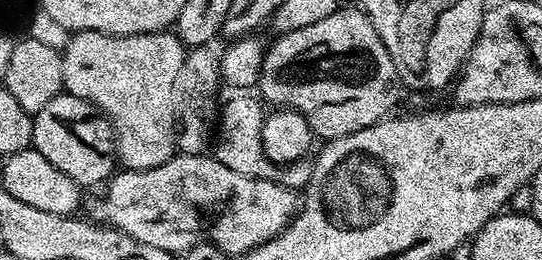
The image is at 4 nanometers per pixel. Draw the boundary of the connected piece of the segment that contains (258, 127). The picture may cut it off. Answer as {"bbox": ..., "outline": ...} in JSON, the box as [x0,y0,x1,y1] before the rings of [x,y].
{"bbox":[214,93,313,191],"outline":[[[238,93],[232,96],[236,97],[230,98],[224,107],[222,105],[219,108],[221,111],[218,135],[214,137],[215,157],[238,175],[277,182],[280,186],[286,186],[287,189],[293,191],[305,188],[309,183],[310,175],[313,174],[313,160],[307,157],[294,160],[290,164],[276,165],[268,159],[261,141],[262,123],[266,116],[263,102],[257,96],[250,97],[252,95],[248,93]]]}

